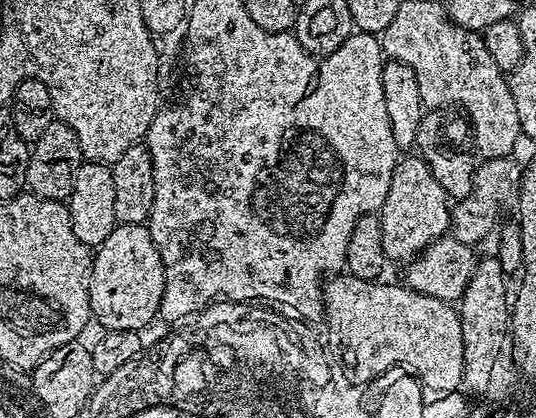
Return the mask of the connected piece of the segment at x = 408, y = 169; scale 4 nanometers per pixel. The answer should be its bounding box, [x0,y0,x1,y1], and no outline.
[380,156,451,263]

